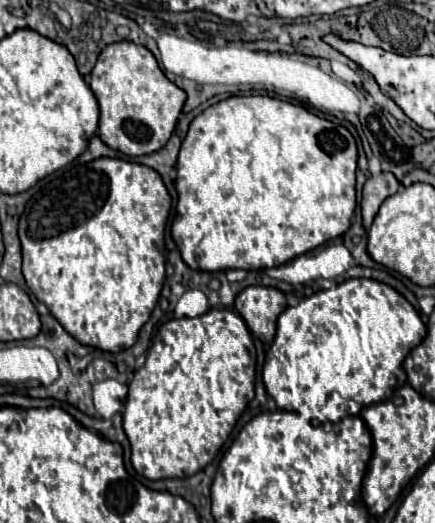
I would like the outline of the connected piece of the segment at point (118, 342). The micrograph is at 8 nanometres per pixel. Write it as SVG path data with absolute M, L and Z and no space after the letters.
M107 156L87 164L67 164L39 182L35 196L27 200L27 208L19 218L23 276L29 290L77 342L105 352L131 348L165 282L165 224L169 210L171 196L159 172L149 166Z

